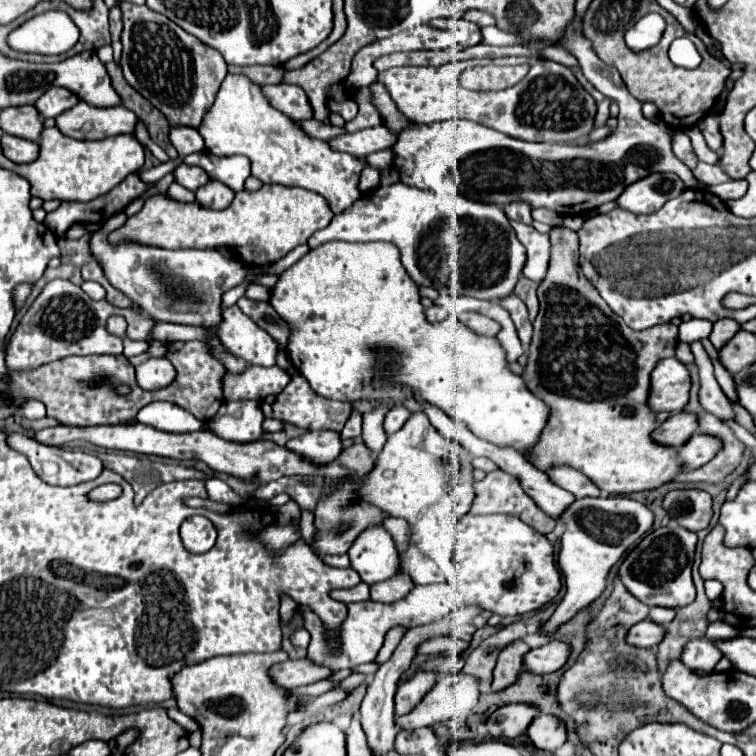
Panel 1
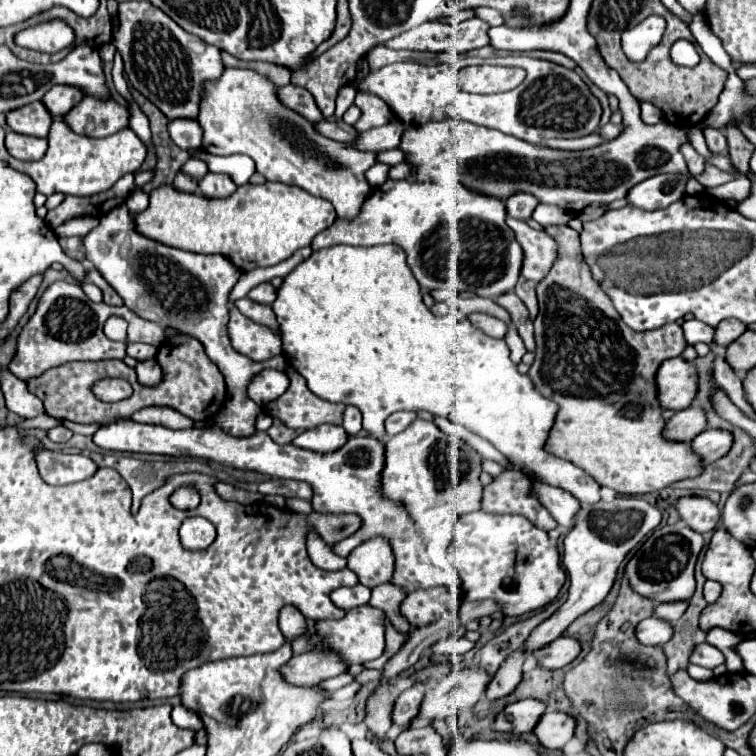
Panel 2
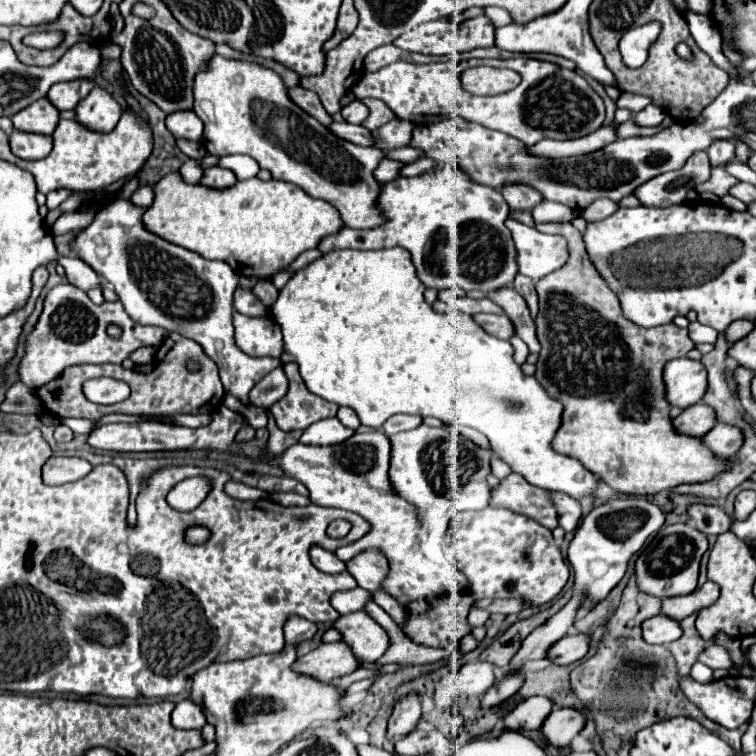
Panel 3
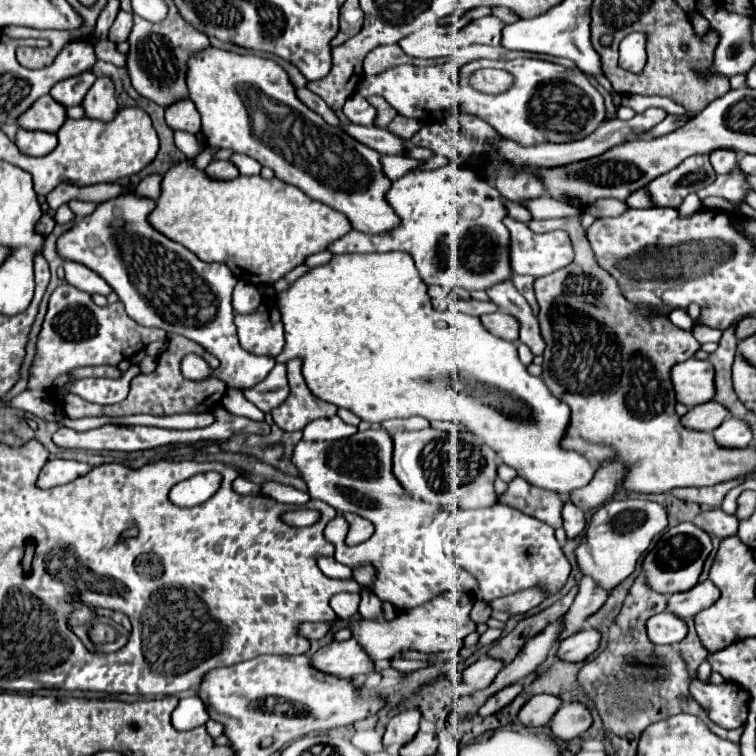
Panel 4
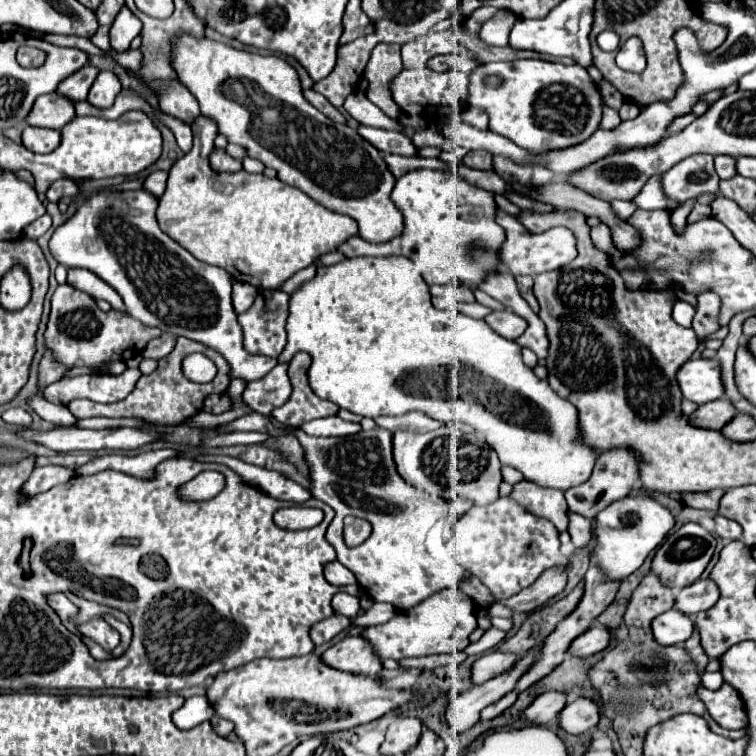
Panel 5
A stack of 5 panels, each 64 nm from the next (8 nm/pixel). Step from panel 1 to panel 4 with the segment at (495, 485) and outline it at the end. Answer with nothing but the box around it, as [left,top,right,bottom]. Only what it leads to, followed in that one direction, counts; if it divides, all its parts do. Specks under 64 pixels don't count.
[500,476,564,528]

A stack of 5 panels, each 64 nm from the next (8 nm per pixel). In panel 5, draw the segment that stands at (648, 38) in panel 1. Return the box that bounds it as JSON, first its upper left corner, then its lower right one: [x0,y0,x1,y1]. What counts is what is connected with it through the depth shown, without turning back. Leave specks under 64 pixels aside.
[616,38,646,72]

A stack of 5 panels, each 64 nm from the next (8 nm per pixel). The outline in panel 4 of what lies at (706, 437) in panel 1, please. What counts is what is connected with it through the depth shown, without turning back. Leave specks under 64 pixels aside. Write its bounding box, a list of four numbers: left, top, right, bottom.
[714,418,752,448]

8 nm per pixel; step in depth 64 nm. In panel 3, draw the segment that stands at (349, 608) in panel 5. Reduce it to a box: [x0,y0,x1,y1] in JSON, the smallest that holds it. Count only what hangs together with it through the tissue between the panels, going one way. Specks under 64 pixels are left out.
[332,588,370,614]

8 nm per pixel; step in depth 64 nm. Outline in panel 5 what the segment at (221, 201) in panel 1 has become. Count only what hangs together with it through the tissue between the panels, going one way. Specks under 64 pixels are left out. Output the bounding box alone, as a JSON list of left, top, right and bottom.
[210,148,242,172]

